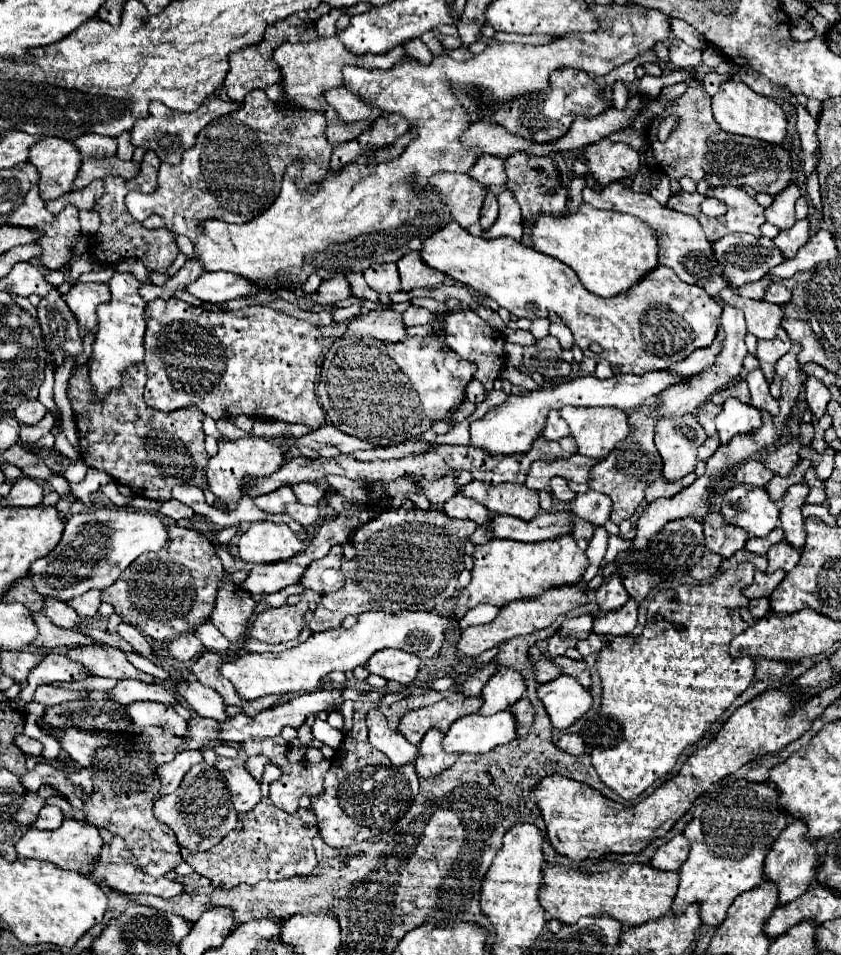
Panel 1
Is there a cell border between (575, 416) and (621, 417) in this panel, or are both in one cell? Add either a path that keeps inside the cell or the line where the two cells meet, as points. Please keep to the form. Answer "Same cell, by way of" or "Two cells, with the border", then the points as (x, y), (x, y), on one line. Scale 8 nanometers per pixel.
Same cell, by way of (598, 418)

